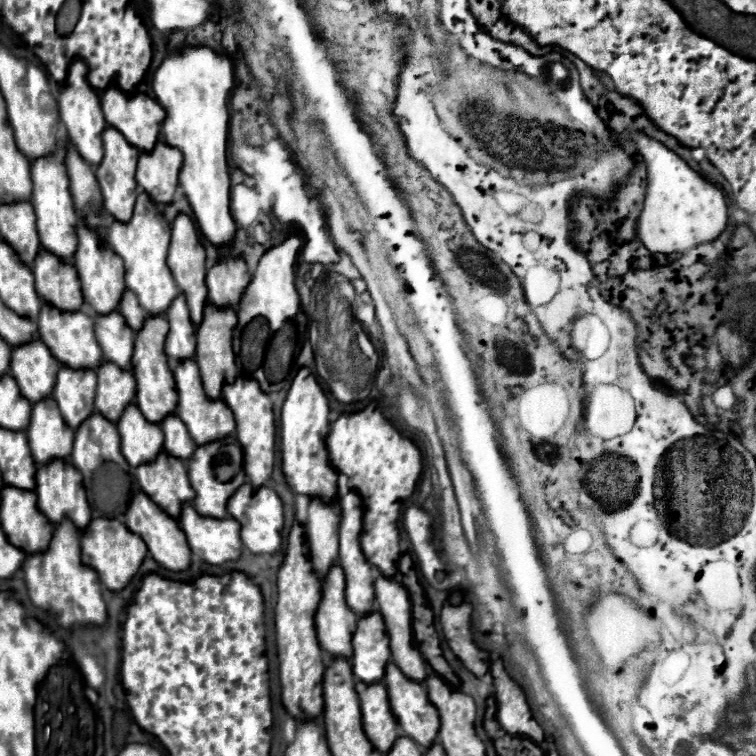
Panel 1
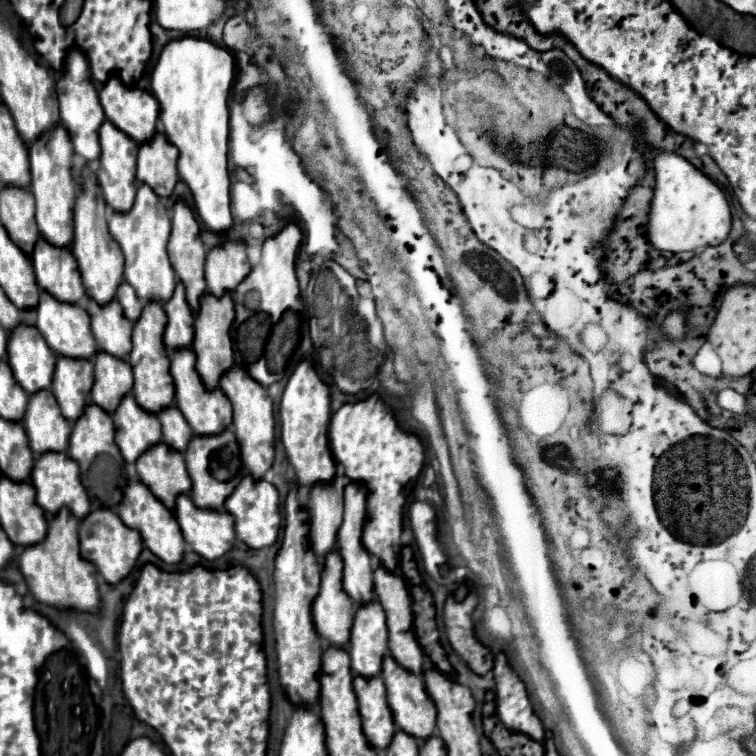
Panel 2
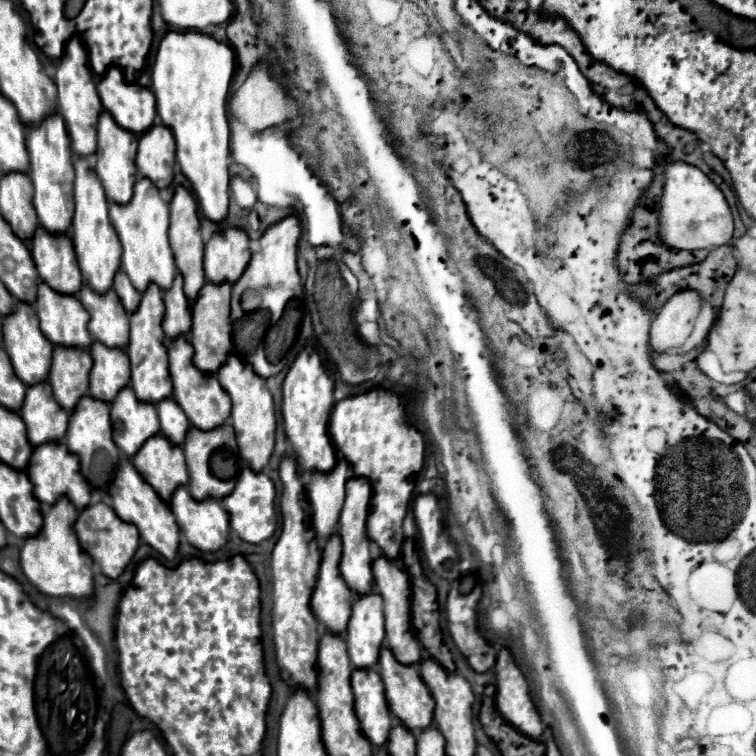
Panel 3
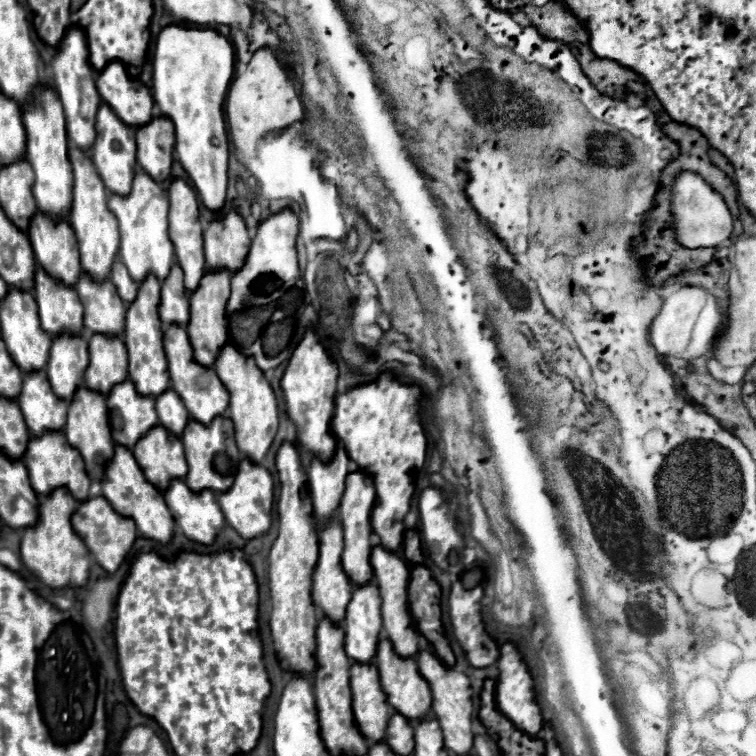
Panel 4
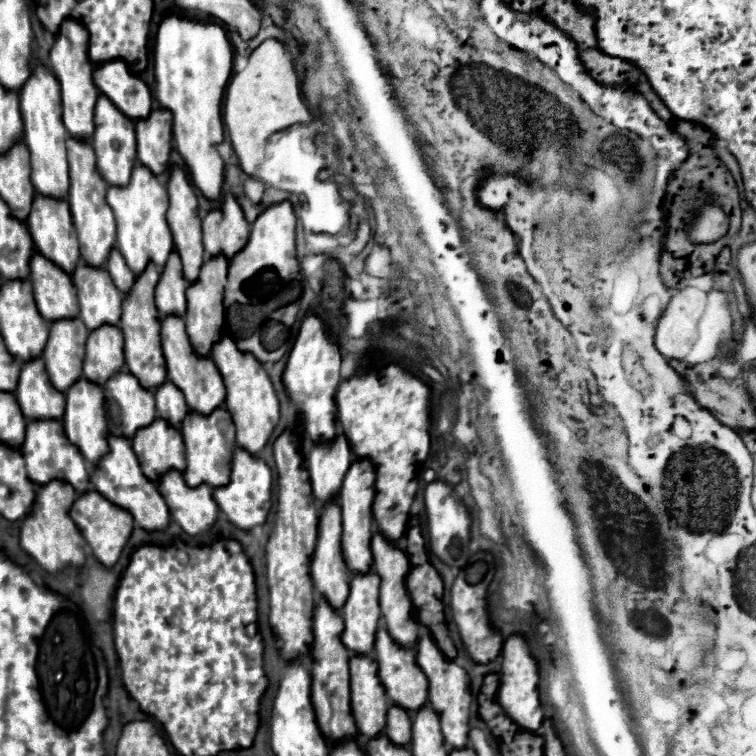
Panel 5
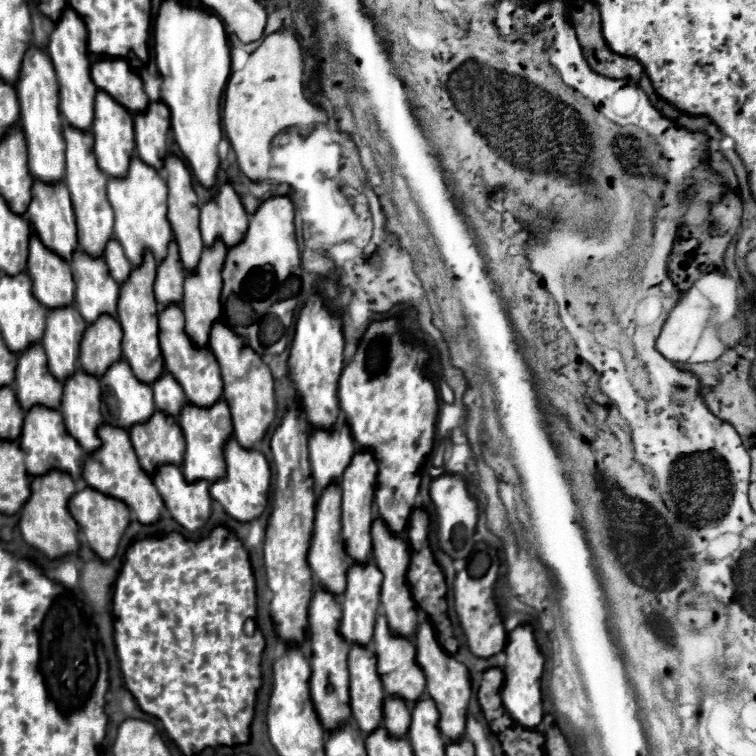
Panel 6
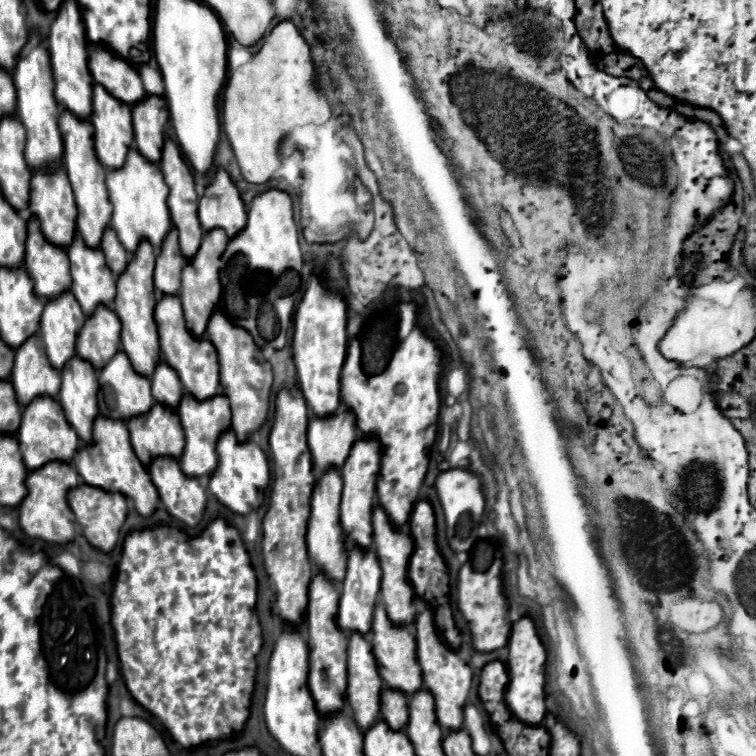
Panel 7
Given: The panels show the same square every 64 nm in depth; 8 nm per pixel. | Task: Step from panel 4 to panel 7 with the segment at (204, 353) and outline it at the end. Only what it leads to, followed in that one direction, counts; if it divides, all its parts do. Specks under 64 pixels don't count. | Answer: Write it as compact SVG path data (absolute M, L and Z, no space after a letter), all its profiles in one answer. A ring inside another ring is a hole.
M214 228L212 232L204 232L202 234L202 244L196 252L196 256L192 256L192 260L184 262L182 268L182 276L180 276L180 298L182 298L182 308L184 308L184 318L186 318L186 328L196 334L198 338L204 336L206 324L210 314L214 312L220 292L222 292L222 284L220 284L220 256L224 252L228 244L228 236L222 228Z

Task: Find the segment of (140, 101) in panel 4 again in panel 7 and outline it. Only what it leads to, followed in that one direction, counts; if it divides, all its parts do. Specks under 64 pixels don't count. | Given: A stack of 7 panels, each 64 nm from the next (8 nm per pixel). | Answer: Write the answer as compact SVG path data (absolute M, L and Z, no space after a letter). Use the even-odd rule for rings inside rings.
M104 44L88 46L88 66L92 68L94 82L102 84L114 98L126 104L136 104L144 98L146 92L138 72Z

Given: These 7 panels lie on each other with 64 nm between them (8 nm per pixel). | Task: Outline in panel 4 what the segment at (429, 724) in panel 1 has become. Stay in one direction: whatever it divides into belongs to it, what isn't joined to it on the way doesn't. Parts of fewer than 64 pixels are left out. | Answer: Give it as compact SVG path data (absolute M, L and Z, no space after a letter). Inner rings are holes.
M382 636L380 644L376 648L376 660L374 660L374 664L378 666L382 690L386 692L388 704L396 712L400 712L402 716L406 716L410 722L422 720L430 712L432 694L430 694L430 688L428 688L428 682L424 680L424 676L420 676L416 660L404 660L402 656L396 656L396 652L392 652L392 642Z

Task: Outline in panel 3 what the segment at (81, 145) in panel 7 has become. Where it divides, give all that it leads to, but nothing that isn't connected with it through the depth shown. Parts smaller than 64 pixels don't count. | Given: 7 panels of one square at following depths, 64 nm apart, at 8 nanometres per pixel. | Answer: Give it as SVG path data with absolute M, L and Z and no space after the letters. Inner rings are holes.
M74 156L74 216L72 216L72 228L70 234L74 238L74 250L78 258L78 266L82 272L82 280L90 284L96 292L106 292L112 288L114 274L120 268L120 256L122 246L118 240L118 234L110 222L108 214L108 198L104 192L104 186L100 184L96 172L88 166L88 160L82 156Z

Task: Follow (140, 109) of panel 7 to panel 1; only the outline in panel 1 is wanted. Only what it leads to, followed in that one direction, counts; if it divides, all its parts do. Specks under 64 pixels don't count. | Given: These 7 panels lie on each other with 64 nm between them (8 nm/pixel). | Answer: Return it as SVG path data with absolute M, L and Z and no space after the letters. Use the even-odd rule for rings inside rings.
M156 142L156 148L144 156L138 156L136 182L158 204L170 204L178 188L178 174L182 166L182 154L178 148L170 148L164 142Z

